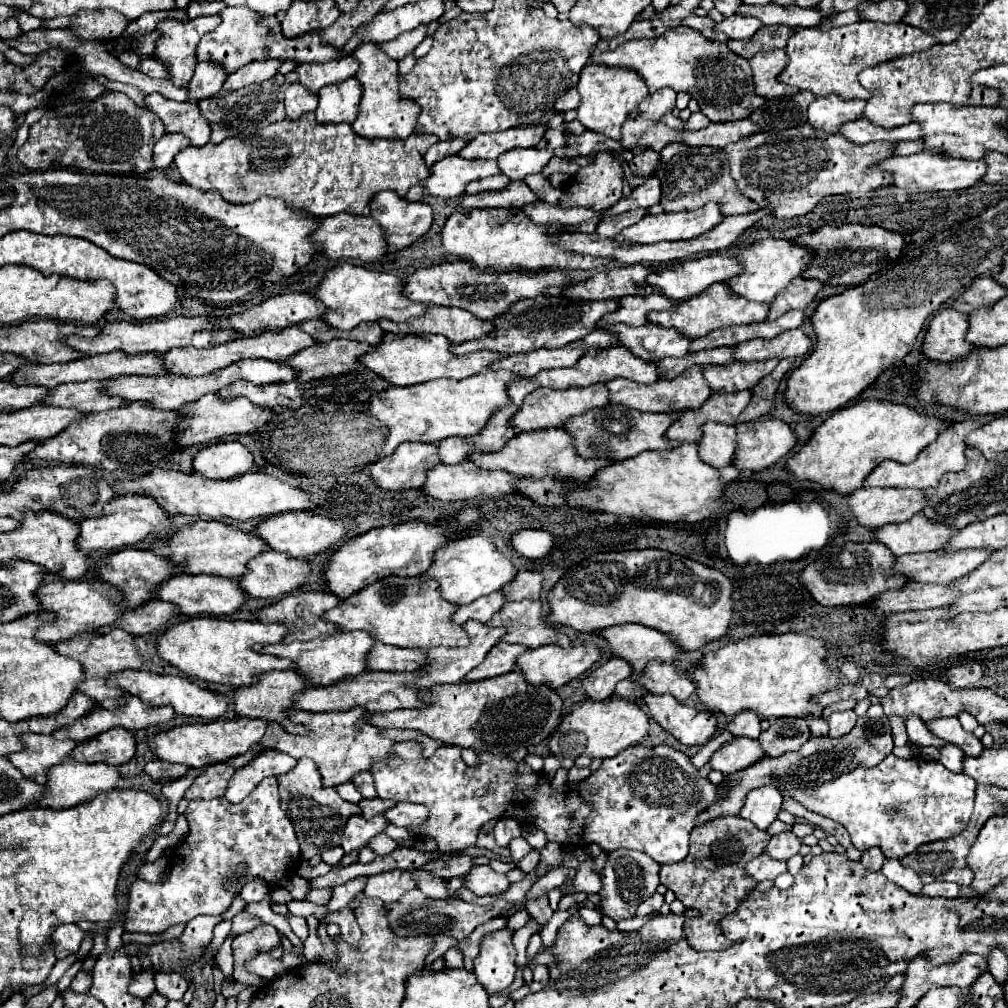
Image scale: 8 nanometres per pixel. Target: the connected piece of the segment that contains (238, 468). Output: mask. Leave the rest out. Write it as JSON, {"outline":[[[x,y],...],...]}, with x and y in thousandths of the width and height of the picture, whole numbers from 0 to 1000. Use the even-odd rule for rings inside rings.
{"outline":[[[236,438],[202,443],[192,453],[192,465],[206,475],[230,475],[252,465],[252,453]]]}

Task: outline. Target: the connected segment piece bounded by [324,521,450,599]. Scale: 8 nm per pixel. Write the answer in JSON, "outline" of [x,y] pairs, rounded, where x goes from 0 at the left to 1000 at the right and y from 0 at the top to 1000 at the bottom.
{"outline":[[[403,517],[397,521],[385,521],[379,525],[369,525],[345,539],[341,539],[323,559],[321,576],[325,578],[327,586],[339,594],[351,590],[353,586],[361,584],[363,580],[385,572],[411,572],[425,566],[431,559],[431,549],[446,537],[440,523],[425,521],[421,517]]]}

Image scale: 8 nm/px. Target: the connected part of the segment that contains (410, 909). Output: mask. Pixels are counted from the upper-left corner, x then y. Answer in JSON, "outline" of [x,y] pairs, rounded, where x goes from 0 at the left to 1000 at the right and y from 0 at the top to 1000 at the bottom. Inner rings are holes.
{"outline":[[[411,882],[405,884],[397,894],[389,896],[383,900],[387,904],[385,912],[387,912],[387,920],[393,928],[397,930],[407,930],[407,928],[446,928],[454,934],[460,934],[474,918],[490,912],[490,910],[504,910],[512,904],[510,896],[494,892],[494,896],[486,898],[486,900],[474,900],[474,898],[466,898],[460,896],[456,892],[427,892],[423,890],[419,884]]]}

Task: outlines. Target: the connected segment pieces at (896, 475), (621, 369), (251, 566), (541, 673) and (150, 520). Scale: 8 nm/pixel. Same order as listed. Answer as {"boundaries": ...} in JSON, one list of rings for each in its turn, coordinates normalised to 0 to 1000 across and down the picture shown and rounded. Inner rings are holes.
{"boundaries":[[[[952,418],[952,420],[944,420],[938,428],[935,428],[935,432],[931,432],[931,436],[927,439],[923,439],[923,443],[919,443],[911,455],[903,461],[895,461],[889,457],[877,457],[873,459],[857,477],[857,483],[907,483],[907,485],[921,485],[921,483],[929,483],[933,473],[940,467],[954,467],[954,463],[958,463],[958,453],[956,453],[956,445],[958,445],[958,432],[966,426],[970,426],[974,420],[972,418]]],[[[611,342],[611,344],[603,344],[603,346],[597,346],[597,348],[583,348],[569,364],[556,364],[556,366],[542,366],[530,374],[518,374],[518,376],[512,376],[510,380],[504,382],[504,392],[508,396],[508,400],[516,402],[520,398],[520,394],[524,390],[528,390],[530,386],[536,386],[536,384],[546,384],[546,386],[565,386],[565,384],[583,384],[583,382],[589,382],[589,380],[603,380],[605,376],[611,374],[617,374],[619,376],[627,376],[627,378],[633,378],[633,380],[649,380],[655,372],[653,372],[653,364],[649,358],[639,358],[639,356],[633,356],[627,348],[623,348],[623,344],[619,342]]],[[[266,545],[246,559],[246,568],[240,570],[238,582],[250,592],[274,592],[298,584],[310,563],[302,555],[284,553],[272,545]]],[[[540,640],[518,648],[514,652],[514,660],[524,678],[554,684],[560,678],[575,672],[597,652],[599,646],[591,640],[575,640],[563,644],[554,640]]],[[[117,491],[105,503],[103,509],[95,515],[85,515],[79,519],[77,543],[81,547],[117,547],[121,543],[143,537],[147,531],[159,531],[169,525],[169,511],[145,491]]]]}

